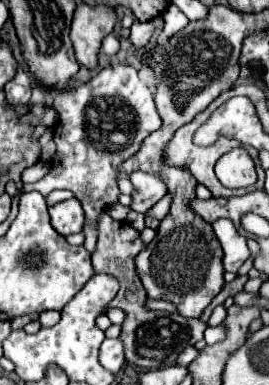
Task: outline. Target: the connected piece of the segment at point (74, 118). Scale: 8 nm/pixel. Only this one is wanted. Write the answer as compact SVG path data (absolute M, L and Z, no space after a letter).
M111 65L101 69L89 83L55 93L53 107L59 111L59 123L53 129L57 153L51 161L49 173L35 183L27 183L23 193L39 191L41 195L49 195L53 189L71 189L85 211L83 245L93 253L97 241L95 221L119 197L119 165L123 159L137 153L139 145L149 133L159 129L161 117L155 109L153 93L139 79L137 69L129 65Z

